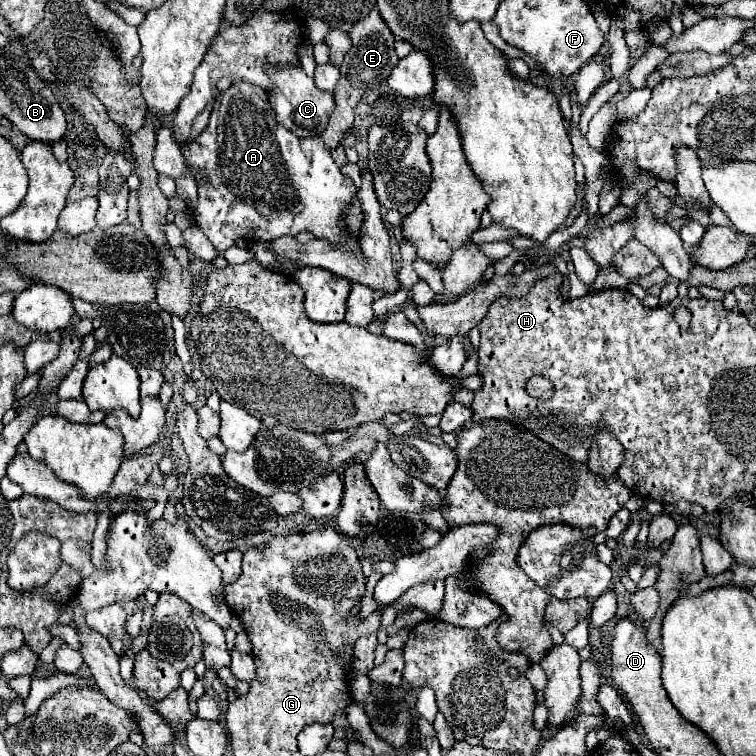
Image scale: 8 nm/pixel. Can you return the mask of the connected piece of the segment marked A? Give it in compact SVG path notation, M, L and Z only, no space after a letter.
M236 82L222 92L208 128L198 140L184 144L182 154L192 168L202 168L210 176L210 186L198 186L194 220L218 252L230 248L236 236L272 242L302 230L358 250L342 222L342 212L356 194L354 182L340 172L320 138L298 138L276 122L262 88Z

